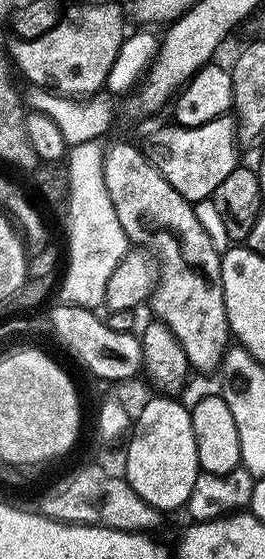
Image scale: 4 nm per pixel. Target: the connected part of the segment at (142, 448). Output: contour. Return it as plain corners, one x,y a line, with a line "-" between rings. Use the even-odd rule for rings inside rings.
157,398
151,400
139,416
134,417
131,441
127,444
127,472
125,478
157,511
170,514
186,509
201,475
197,438
193,434
193,418
188,405
178,404
175,398

